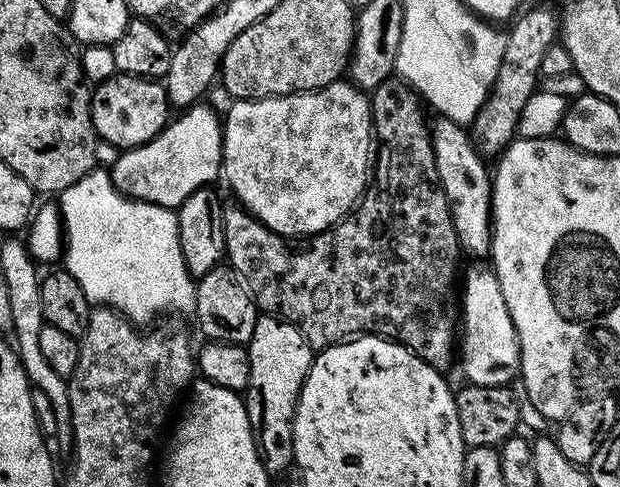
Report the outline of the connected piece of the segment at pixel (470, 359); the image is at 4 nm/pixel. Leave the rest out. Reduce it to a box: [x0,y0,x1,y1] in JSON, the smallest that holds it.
[459,267,523,387]

